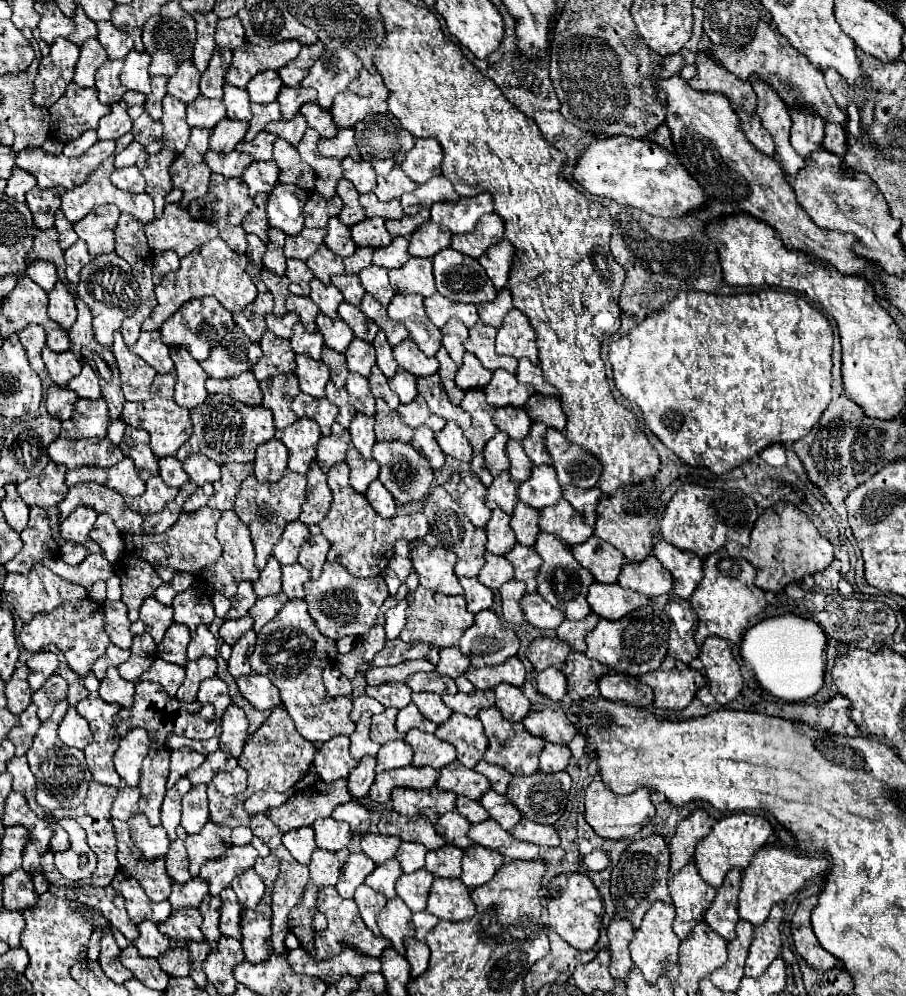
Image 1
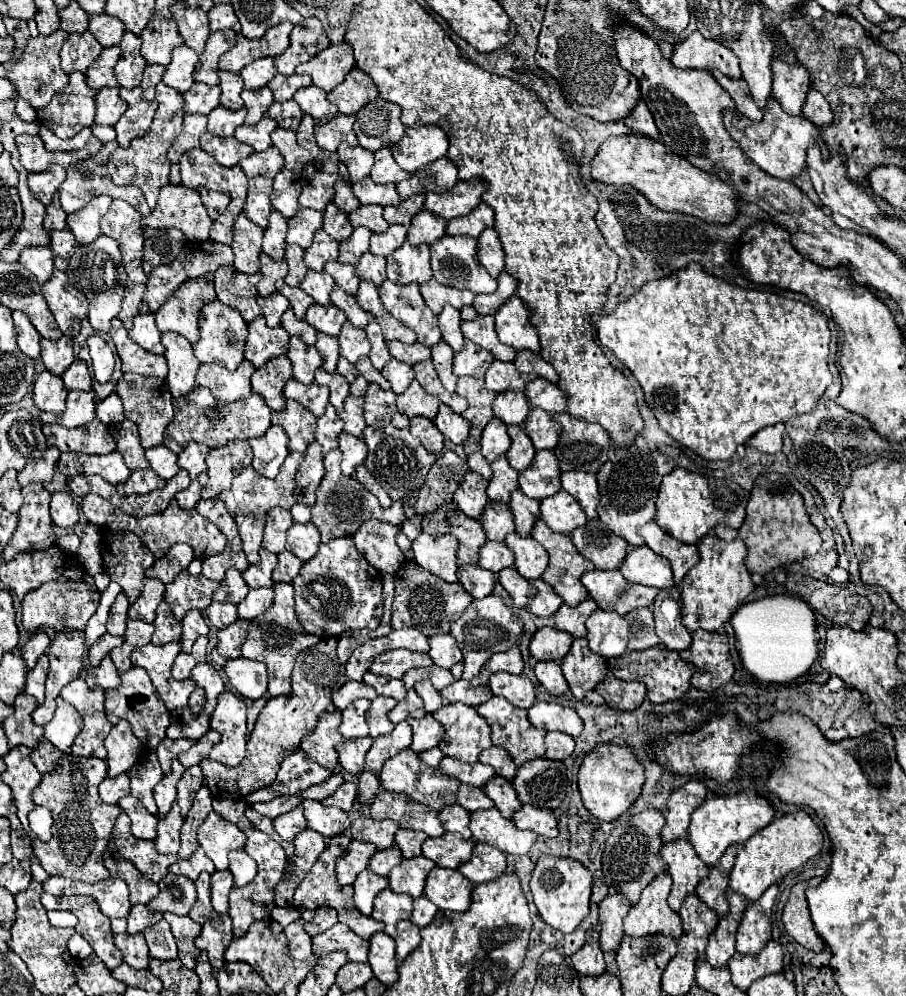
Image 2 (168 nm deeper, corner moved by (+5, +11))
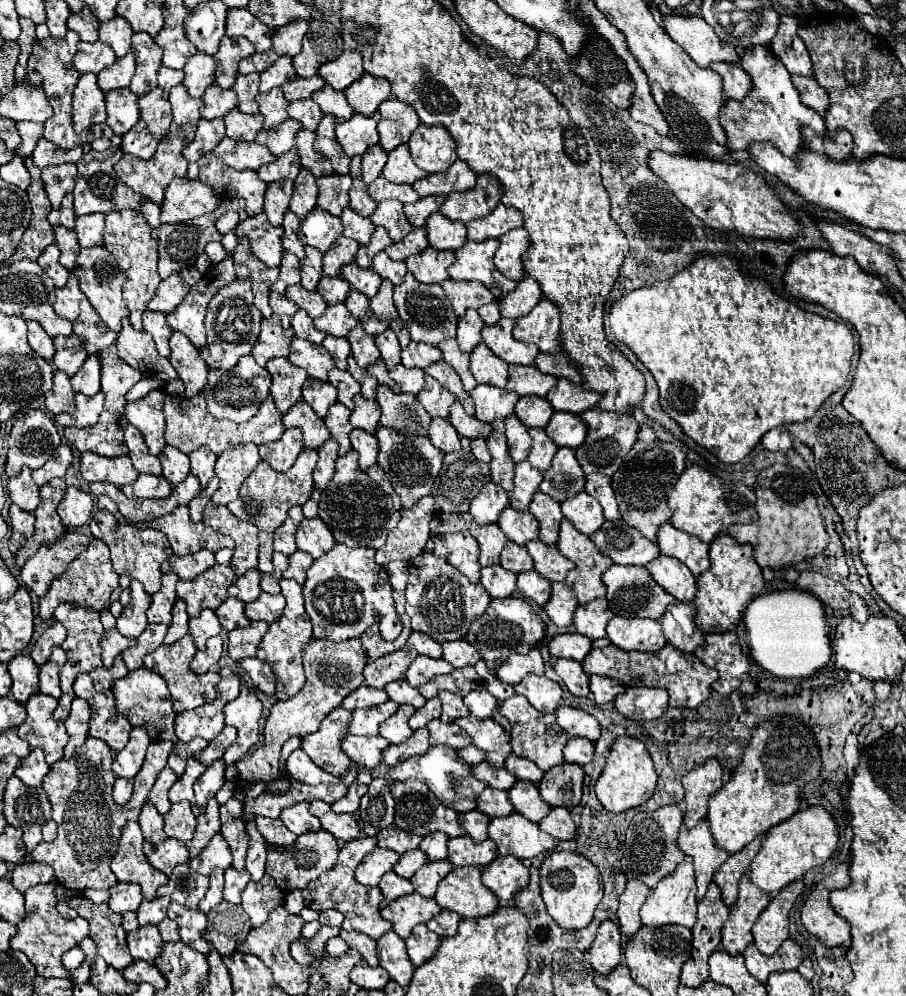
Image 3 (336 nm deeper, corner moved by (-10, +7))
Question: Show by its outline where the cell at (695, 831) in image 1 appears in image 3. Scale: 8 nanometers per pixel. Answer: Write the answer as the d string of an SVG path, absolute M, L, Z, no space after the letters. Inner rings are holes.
M708 759L704 765L694 767L690 773L682 779L686 797L686 811L684 811L684 825L692 829L698 821L706 817L708 811L708 799L714 791L722 785L722 767L716 759Z

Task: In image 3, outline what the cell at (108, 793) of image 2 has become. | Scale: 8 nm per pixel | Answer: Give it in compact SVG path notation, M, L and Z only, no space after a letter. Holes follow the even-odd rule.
M116 779L114 793L112 793L114 801L118 805L126 805L128 799L130 799L130 795L132 795L132 781L130 779Z

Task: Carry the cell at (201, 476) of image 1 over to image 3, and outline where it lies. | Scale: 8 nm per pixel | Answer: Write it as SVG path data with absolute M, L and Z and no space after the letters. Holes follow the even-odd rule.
M200 447L200 449L192 451L188 455L188 459L190 459L190 473L198 477L202 487L206 487L206 483L214 477L214 463L218 457L210 449Z

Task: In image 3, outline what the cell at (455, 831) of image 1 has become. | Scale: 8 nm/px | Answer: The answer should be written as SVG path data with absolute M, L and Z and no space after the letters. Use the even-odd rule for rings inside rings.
M468 811L460 815L460 825L466 829L466 833L478 843L488 839L488 815L480 811Z

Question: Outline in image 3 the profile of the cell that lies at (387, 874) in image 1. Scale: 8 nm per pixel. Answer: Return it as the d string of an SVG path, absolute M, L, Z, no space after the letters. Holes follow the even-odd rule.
M412 849L412 851L408 851L408 853L404 853L404 855L400 857L400 861L398 861L396 867L394 867L394 873L400 875L400 877L410 879L426 861L428 861L428 857L426 857L424 851Z

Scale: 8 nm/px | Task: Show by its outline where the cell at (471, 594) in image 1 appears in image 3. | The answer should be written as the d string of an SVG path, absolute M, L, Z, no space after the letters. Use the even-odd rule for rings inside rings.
M492 565L482 569L480 583L490 593L492 599L506 599L516 589L516 575L512 571L506 571L500 565Z

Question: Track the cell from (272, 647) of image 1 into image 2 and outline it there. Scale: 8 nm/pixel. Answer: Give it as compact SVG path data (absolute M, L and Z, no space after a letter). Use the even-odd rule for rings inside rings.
M275 583L275 603L261 617L255 617L251 621L247 641L243 643L243 657L265 663L267 671L269 671L269 695L271 697L283 695L283 693L291 693L291 673L293 673L293 665L295 665L297 655L301 651L309 649L311 645L317 645L319 641L321 641L319 637L305 633L305 629L301 629L301 623L297 621L293 585Z

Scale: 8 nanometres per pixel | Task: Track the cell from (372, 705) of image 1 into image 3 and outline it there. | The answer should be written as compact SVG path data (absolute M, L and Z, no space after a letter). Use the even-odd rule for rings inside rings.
M360 685L356 691L352 691L350 695L344 697L342 701L342 707L348 709L348 711L354 711L358 707L374 707L374 705L380 705L388 699L388 693L384 689L374 689L374 687L368 687L368 685Z

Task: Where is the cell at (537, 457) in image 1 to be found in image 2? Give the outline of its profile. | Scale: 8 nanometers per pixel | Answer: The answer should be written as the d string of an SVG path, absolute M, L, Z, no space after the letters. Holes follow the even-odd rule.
M531 409L523 423L525 435L533 441L535 449L553 449L559 439L559 425L543 409Z

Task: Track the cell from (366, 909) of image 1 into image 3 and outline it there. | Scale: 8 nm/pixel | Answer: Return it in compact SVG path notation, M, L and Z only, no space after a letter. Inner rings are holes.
M390 871L390 873L386 873L386 875L382 877L380 889L382 889L382 895L384 895L382 907L386 907L390 901L394 901L394 899L398 899L398 897L404 897L404 895L414 893L414 885L412 885L408 879L398 877L394 871Z

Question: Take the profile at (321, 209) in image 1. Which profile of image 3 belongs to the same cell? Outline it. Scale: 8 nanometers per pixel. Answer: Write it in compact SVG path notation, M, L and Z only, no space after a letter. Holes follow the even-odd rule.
M330 175L330 177L320 177L318 179L318 187L320 187L320 195L318 195L318 207L340 217L342 209L348 207L350 199L348 199L348 189L352 185L352 177L350 175Z

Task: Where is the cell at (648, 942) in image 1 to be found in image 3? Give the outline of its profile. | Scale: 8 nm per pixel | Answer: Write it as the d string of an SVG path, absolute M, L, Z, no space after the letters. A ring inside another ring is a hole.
M684 857L684 861L674 869L674 873L664 877L656 885L656 889L652 889L650 897L644 901L640 909L640 917L646 927L660 927L668 923L692 927L696 923L696 883L694 883L692 857Z

